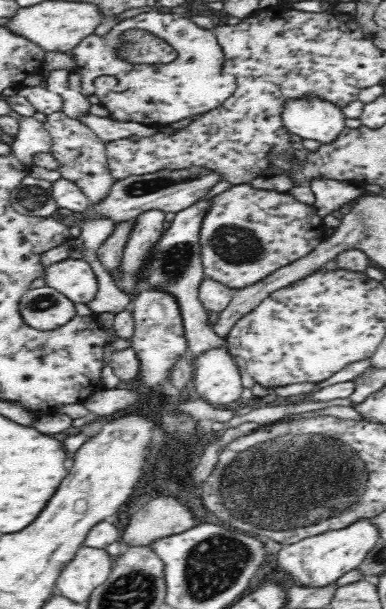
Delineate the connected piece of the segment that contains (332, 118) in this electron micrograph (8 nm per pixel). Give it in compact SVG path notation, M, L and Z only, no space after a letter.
M319 97L289 99L282 117L291 135L317 141L322 146L333 144L341 136L347 119L340 108Z

